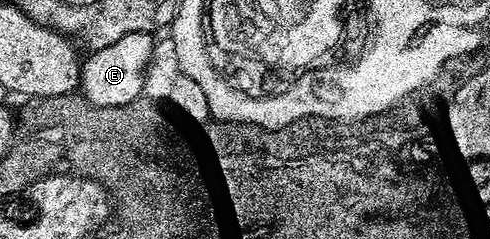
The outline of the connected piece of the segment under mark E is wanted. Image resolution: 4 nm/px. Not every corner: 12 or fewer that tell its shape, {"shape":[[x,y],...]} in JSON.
{"shape":[[151,32],[90,51],[80,91],[101,107],[143,94]]}

